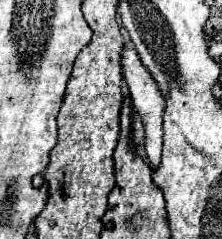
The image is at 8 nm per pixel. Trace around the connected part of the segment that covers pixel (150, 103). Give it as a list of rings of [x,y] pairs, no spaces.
[[[125,46],[123,48],[123,78],[131,92],[133,110],[141,118],[145,126],[145,152],[151,160],[151,168],[157,168],[161,160],[161,144],[163,144],[163,108],[165,100],[155,86],[151,74],[141,64],[137,50]]]

